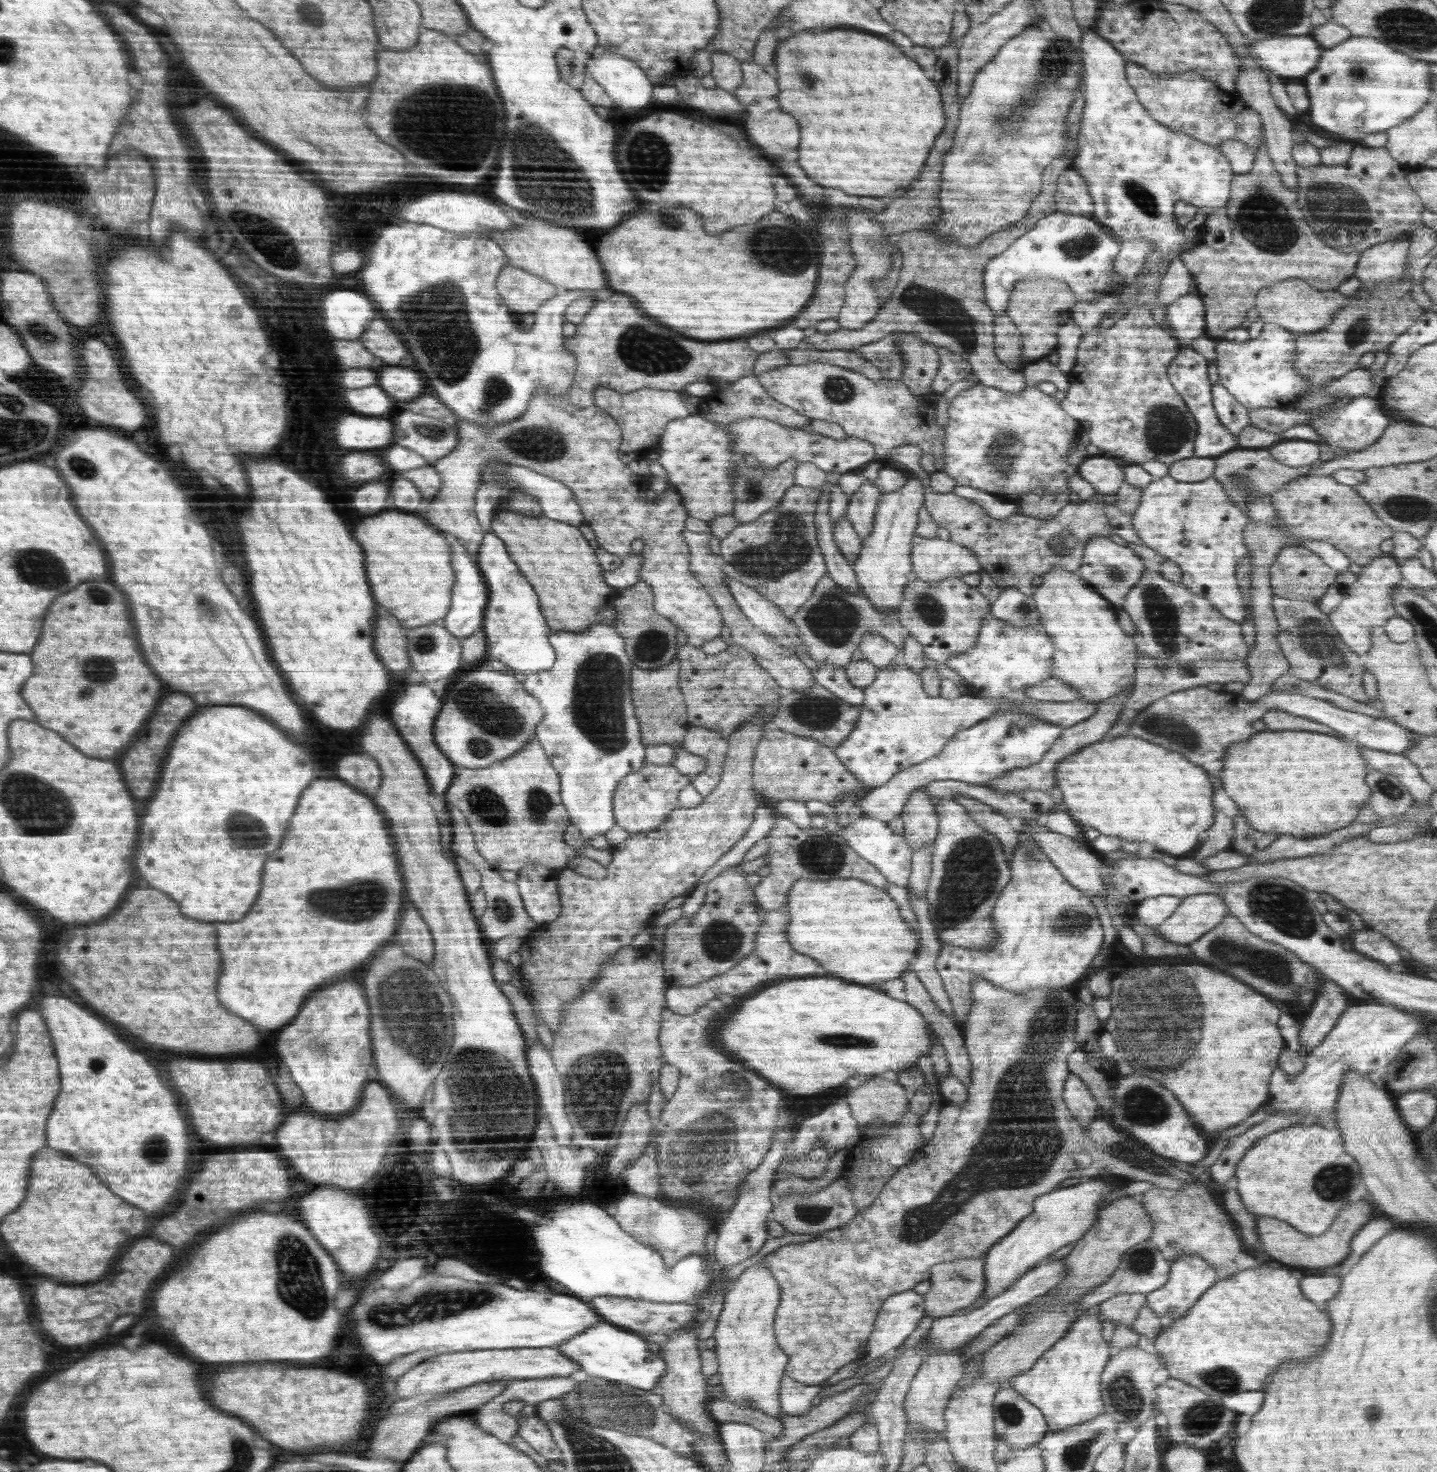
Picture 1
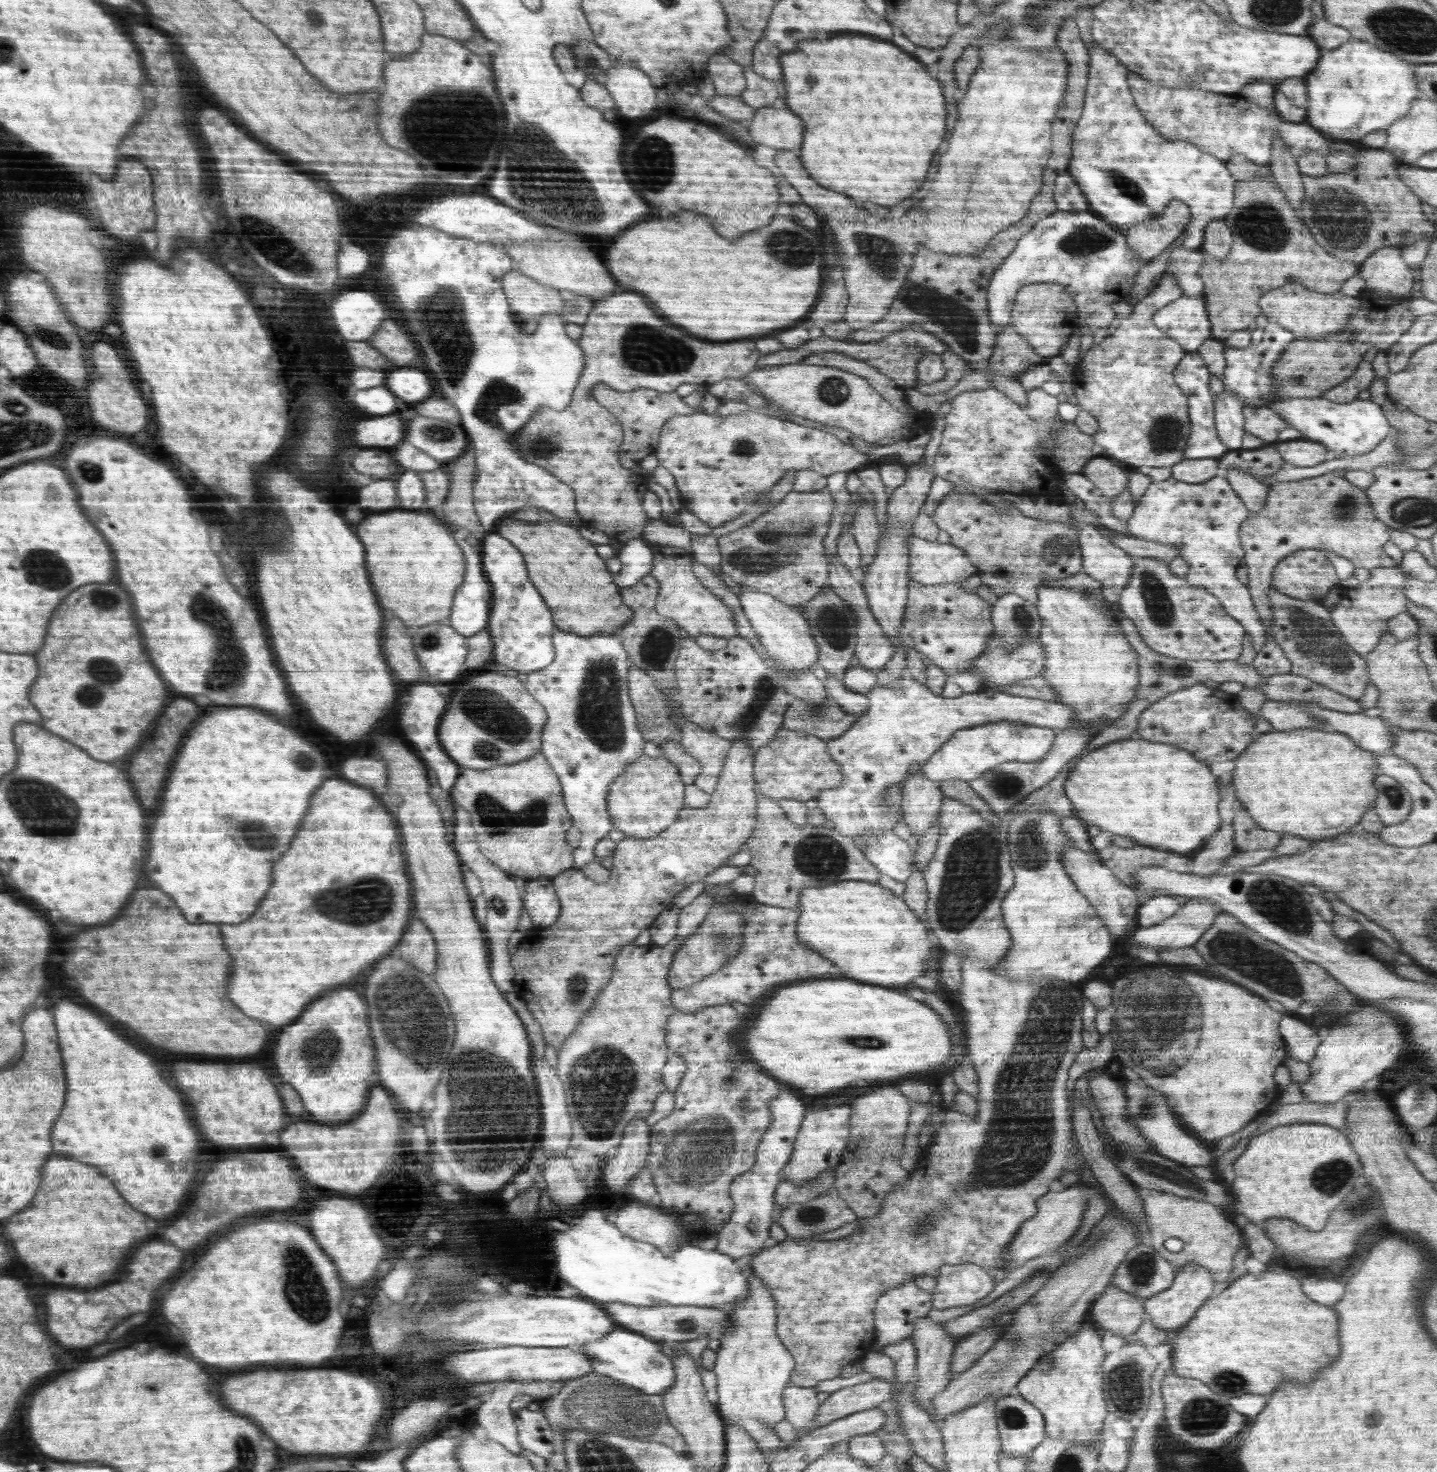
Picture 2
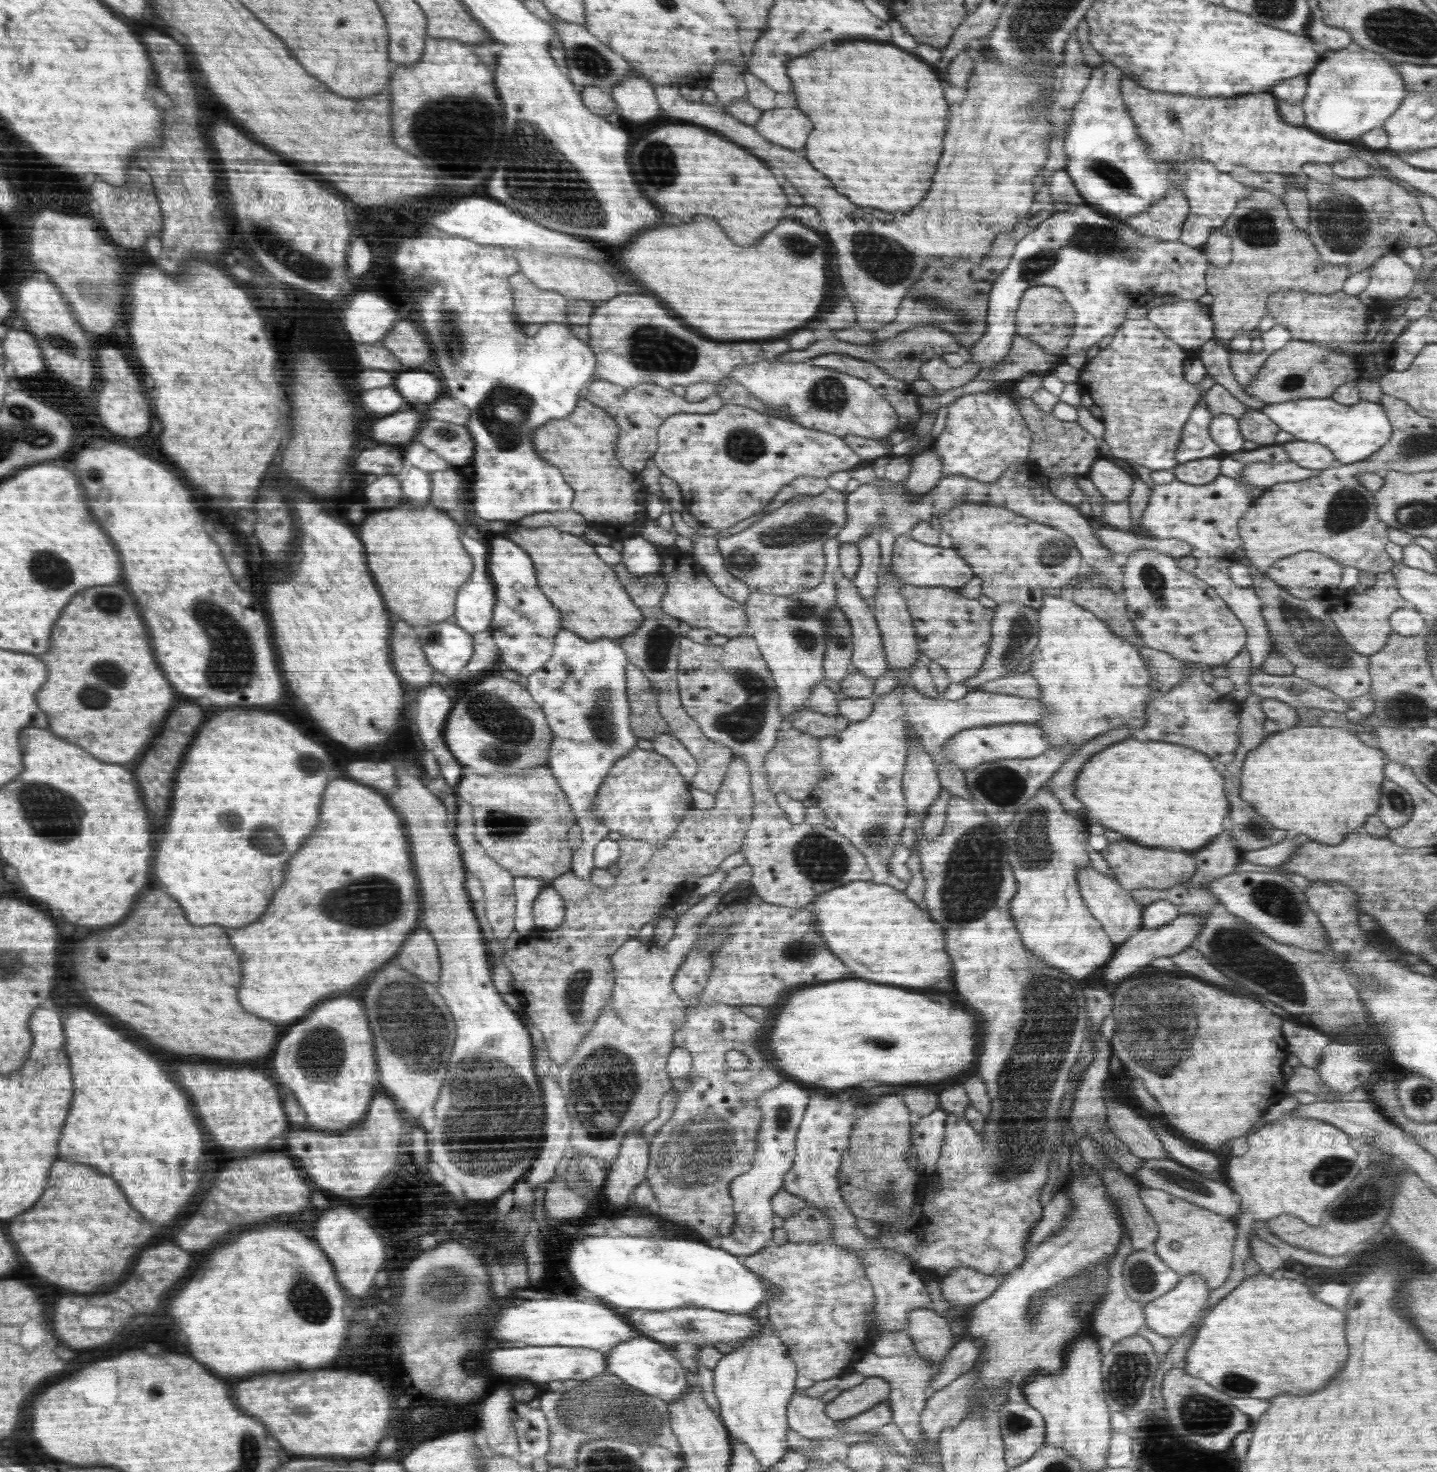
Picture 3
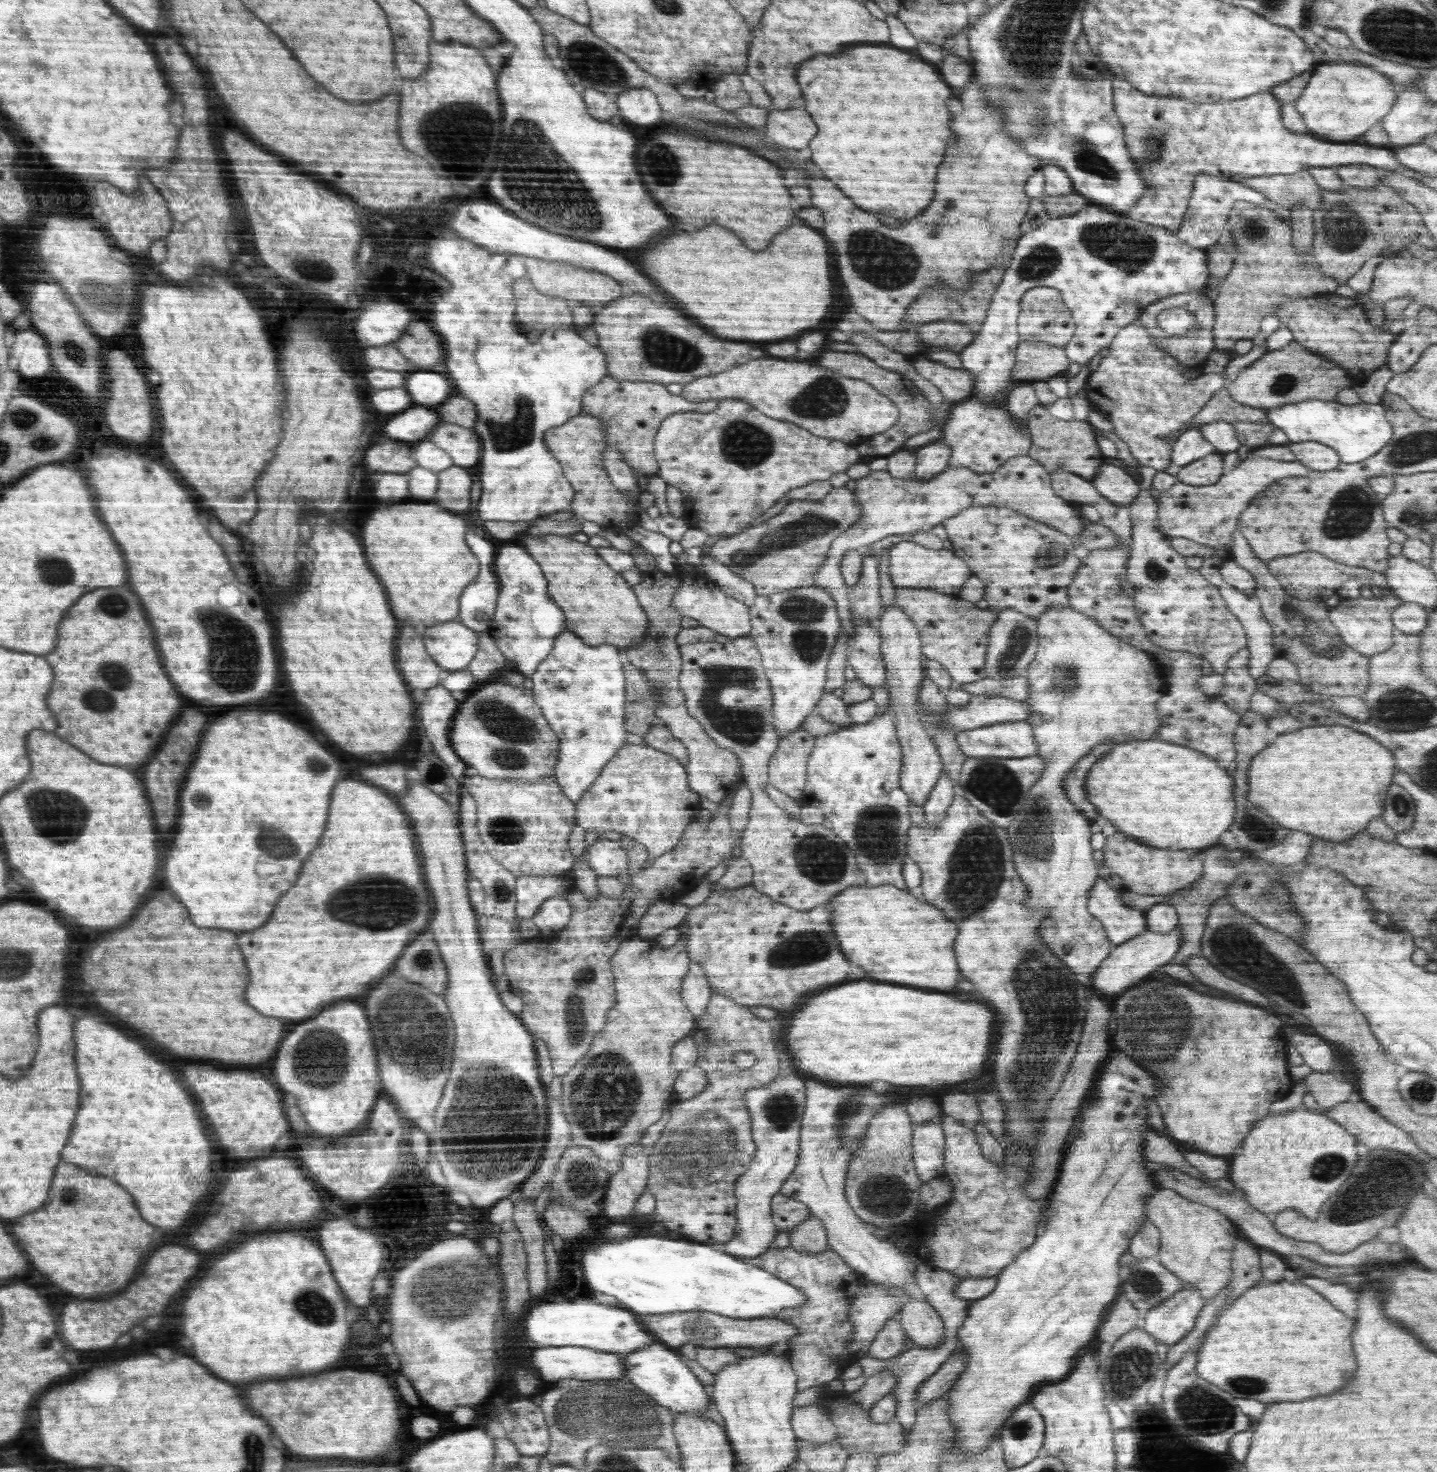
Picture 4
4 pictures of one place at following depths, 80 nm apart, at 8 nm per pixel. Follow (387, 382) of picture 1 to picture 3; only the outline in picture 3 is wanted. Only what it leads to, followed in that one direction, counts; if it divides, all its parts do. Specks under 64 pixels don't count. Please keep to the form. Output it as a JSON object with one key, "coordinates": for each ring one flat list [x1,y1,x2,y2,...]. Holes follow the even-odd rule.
{"coordinates":[[412,370,402,372,396,376,396,390,400,392,408,403,408,406,418,406,434,402,446,395,442,386,442,380,438,380,434,374,424,370]]}

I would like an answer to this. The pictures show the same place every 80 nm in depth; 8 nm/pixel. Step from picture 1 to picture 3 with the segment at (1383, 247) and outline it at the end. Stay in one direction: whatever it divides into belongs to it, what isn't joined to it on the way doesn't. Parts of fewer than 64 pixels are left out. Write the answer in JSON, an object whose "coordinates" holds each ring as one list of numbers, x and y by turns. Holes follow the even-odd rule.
{"coordinates":[[1388,253,1378,258,1372,269,1369,285,1357,297,1366,306,1402,299,1410,294,1416,282,1412,267,1397,256]]}

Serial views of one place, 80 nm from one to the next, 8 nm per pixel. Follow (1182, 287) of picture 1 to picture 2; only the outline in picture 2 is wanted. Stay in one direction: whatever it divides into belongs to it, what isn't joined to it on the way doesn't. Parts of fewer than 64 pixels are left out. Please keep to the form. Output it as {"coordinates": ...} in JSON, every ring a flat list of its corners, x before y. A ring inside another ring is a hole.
{"coordinates":[[1163,274,1159,279,1152,292,1135,305,1134,312,1119,321,1114,333,1100,343,1092,343,1084,357,1077,361,1073,369,1076,401,1074,404,1071,401,1062,402,1057,408,1062,420,1074,420,1080,410,1086,410,1098,422,1099,429,1093,434,1093,441,1102,446,1103,455,1139,469,1173,467,1182,462,1186,438,1191,431,1188,399,1174,383,1174,368,1184,358,1186,351,1163,330,1154,326,1152,320,1156,311,1182,297,1182,289,1170,274]]}

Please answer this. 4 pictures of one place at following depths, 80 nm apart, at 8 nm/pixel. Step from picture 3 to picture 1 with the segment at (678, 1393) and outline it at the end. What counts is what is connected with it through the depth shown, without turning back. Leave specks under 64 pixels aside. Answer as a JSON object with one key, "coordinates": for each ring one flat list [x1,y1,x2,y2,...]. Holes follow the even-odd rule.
{"coordinates":[[602,1323,585,1328,583,1333,556,1348,560,1348,562,1354,577,1362,586,1374,649,1391,654,1391,665,1376,665,1359,648,1350,646,1342,638,1333,626,1332,624,1328,620,1330,616,1325]]}

